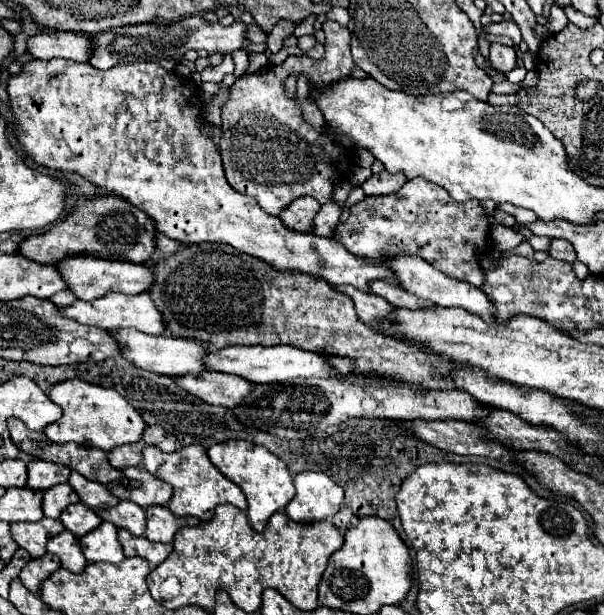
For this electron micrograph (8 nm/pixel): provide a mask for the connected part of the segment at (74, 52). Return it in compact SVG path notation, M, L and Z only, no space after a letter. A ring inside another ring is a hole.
M50 31L30 37L28 53L32 53L32 57L36 59L64 57L88 63L88 57L92 57L92 39L88 35L72 31Z

